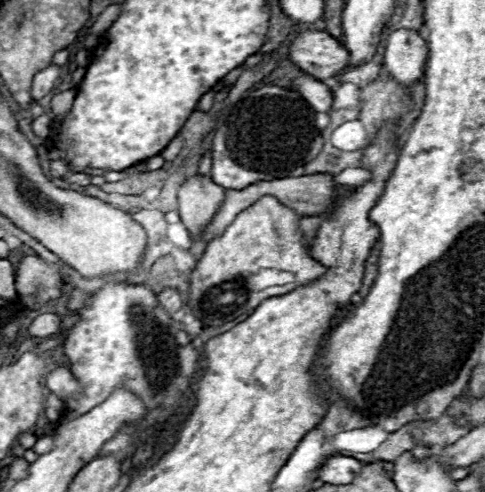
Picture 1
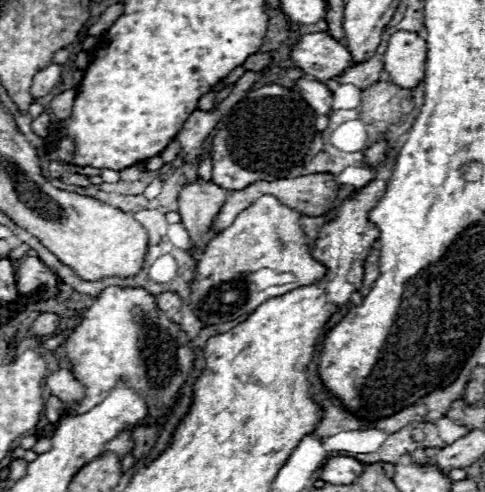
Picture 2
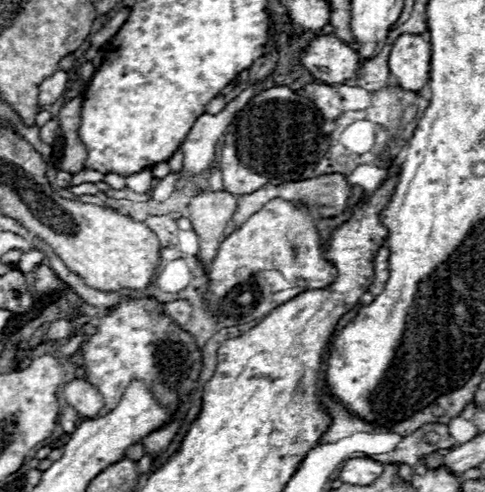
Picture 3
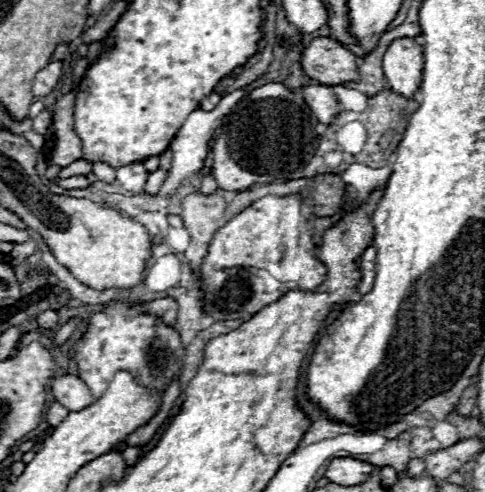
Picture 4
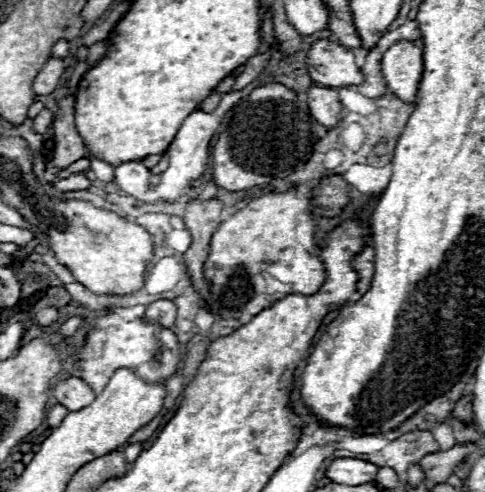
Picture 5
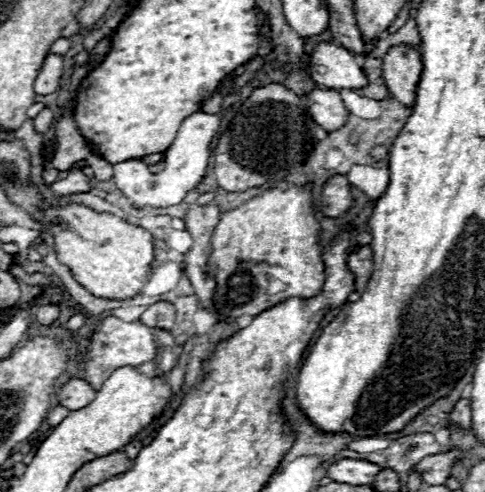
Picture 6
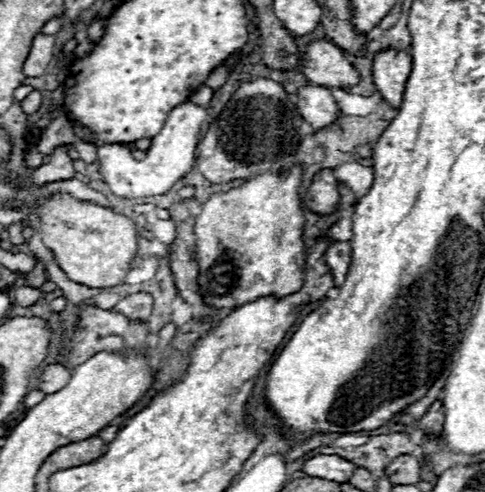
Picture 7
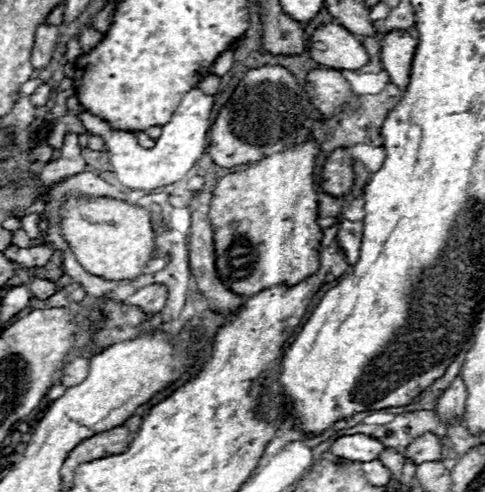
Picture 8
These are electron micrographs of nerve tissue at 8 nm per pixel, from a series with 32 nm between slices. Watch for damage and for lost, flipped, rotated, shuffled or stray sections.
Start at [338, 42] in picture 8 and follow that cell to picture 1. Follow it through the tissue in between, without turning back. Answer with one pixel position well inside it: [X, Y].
[317, 53]

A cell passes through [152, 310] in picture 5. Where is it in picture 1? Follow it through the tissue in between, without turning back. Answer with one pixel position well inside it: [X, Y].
[171, 298]

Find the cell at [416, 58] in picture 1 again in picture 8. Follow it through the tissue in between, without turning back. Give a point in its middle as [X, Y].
[398, 47]

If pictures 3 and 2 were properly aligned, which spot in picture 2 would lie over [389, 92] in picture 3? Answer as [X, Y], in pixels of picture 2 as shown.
[382, 92]

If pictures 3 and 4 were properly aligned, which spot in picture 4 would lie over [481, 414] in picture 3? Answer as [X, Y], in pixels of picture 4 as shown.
[466, 416]

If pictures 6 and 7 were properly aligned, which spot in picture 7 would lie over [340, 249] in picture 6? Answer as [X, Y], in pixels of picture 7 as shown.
[322, 244]

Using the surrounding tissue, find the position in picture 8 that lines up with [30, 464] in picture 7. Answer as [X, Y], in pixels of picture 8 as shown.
[54, 457]

